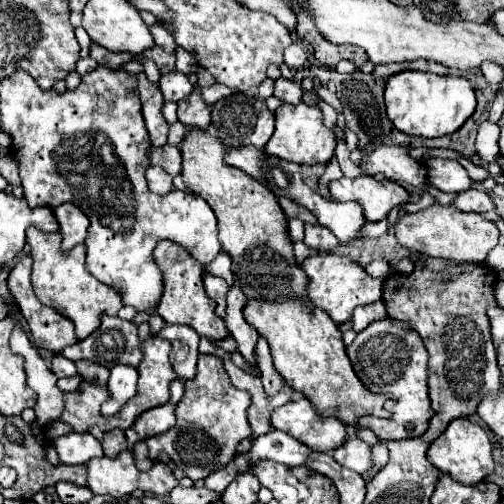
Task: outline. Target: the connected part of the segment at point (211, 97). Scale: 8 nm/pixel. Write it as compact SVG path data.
M213 84L213 86L209 86L209 88L201 88L201 94L203 94L203 100L205 100L207 104L215 104L217 100L233 94L233 90L229 90L229 88L223 86L223 84Z

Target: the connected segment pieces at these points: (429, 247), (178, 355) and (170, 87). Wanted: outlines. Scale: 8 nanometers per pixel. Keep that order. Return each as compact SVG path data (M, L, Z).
M433 204L425 210L415 214L403 214L395 224L395 236L401 246L409 248L411 252L419 252L433 258L445 258L449 262L485 262L487 254L495 248L499 240L499 228L495 222L487 220L483 214L477 212L463 212L455 210L455 206L441 206Z
M167 324L159 334L159 338L165 338L171 342L171 364L177 374L177 380L187 382L195 378L197 368L197 356L199 356L199 334L191 330L191 326L175 326Z
M171 72L171 74L163 74L161 80L159 80L159 88L165 96L165 100L171 100L171 102L181 102L183 98L187 98L193 90L191 82L187 80L185 74L181 72Z

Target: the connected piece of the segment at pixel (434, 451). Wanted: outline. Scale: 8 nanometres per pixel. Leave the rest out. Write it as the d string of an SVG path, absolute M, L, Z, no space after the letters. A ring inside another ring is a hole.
M469 418L453 420L447 430L429 446L427 460L441 472L449 474L461 484L479 484L493 472L493 446L483 426L471 422Z

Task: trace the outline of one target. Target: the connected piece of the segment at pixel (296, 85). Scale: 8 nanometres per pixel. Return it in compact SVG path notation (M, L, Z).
M277 78L275 80L275 96L287 104L299 104L303 100L301 78L295 78L295 80Z

